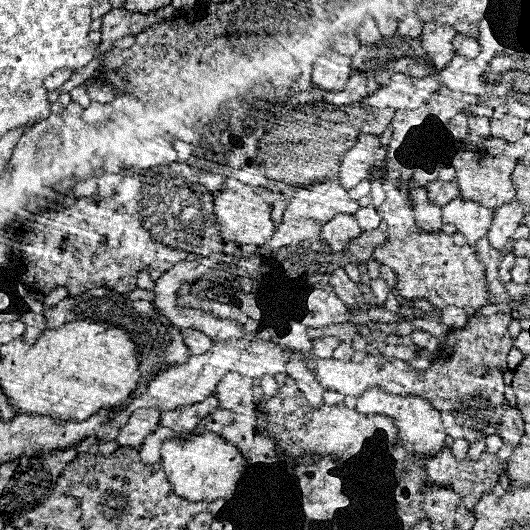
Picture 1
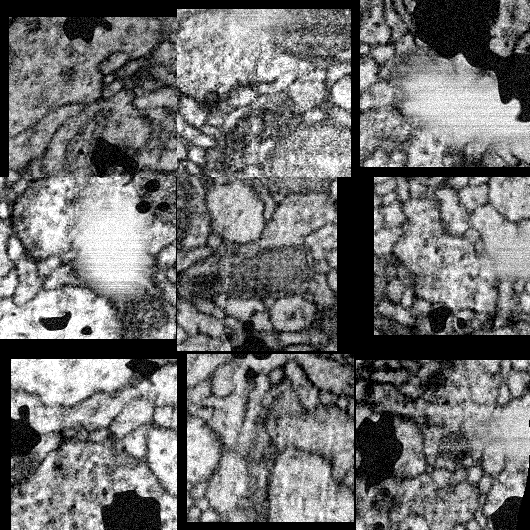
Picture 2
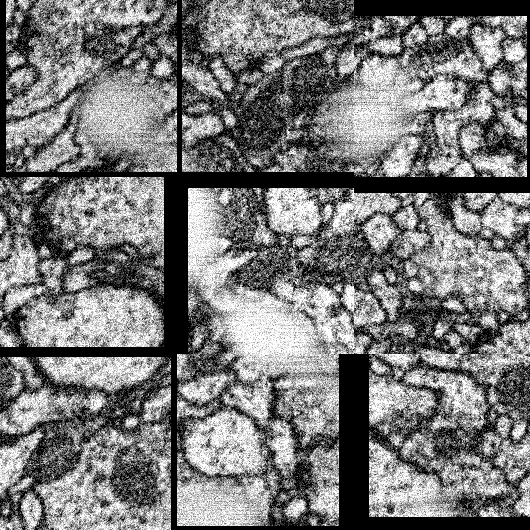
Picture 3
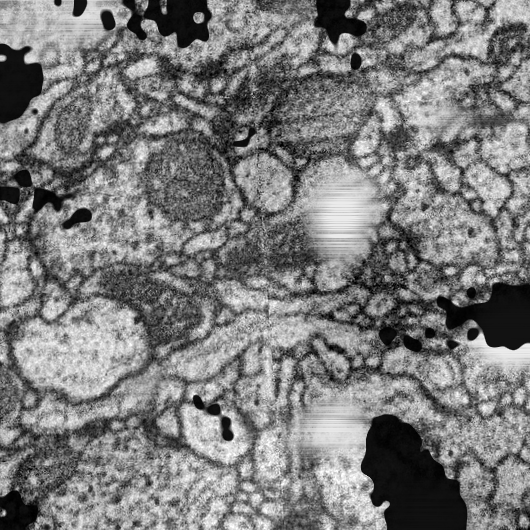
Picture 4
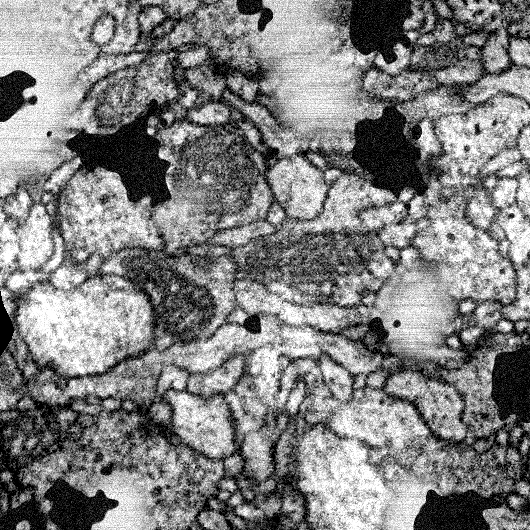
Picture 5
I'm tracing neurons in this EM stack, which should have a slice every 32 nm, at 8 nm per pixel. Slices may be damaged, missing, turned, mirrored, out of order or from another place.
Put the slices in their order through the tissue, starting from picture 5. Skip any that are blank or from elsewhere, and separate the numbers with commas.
5, 4, 2, 1, 3

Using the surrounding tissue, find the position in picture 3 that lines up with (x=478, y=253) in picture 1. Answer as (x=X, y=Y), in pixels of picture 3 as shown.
(x=515, y=258)

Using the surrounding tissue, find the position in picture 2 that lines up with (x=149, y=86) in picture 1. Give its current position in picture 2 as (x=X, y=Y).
(x=190, y=73)

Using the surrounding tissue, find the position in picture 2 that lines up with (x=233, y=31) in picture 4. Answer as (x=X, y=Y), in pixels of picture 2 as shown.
(x=243, y=67)

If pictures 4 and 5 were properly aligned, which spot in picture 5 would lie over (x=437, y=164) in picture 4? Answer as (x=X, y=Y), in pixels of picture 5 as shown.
(x=471, y=199)

